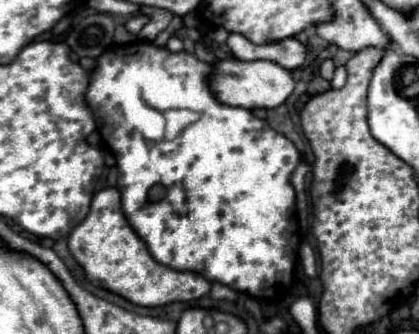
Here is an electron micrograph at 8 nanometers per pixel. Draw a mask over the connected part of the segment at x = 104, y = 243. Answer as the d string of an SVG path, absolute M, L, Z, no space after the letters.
M104 188L94 194L90 214L68 236L68 250L84 268L86 278L92 284L110 290L138 306L188 302L210 292L210 282L204 276L196 272L172 270L150 256L146 244L138 238L122 214L120 192L116 188Z

